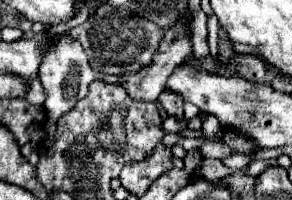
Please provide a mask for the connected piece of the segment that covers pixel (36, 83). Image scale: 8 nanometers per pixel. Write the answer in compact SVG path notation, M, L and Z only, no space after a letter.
M34 78L34 80L28 80L28 84L32 84L32 92L28 92L26 98L28 98L32 104L40 104L40 106L42 106L44 100L46 100L46 92L44 92L40 80Z

